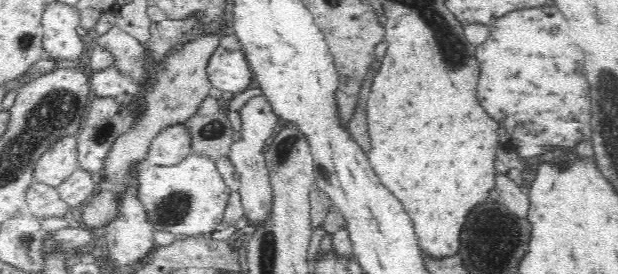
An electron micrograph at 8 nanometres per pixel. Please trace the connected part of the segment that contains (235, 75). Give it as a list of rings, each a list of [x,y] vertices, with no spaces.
[[[216,47],[210,53],[205,71],[211,86],[222,91],[237,94],[246,90],[252,82],[251,70],[242,49]]]

